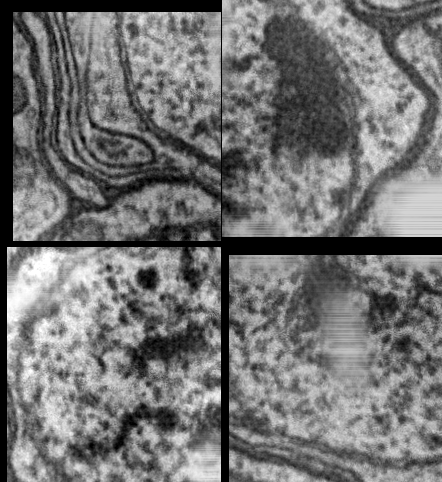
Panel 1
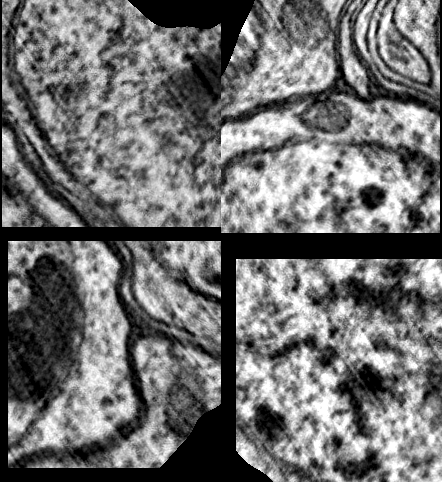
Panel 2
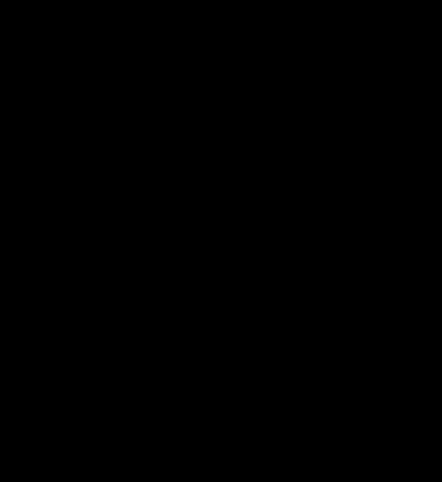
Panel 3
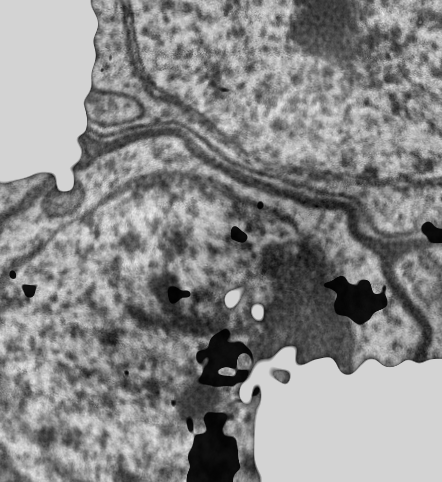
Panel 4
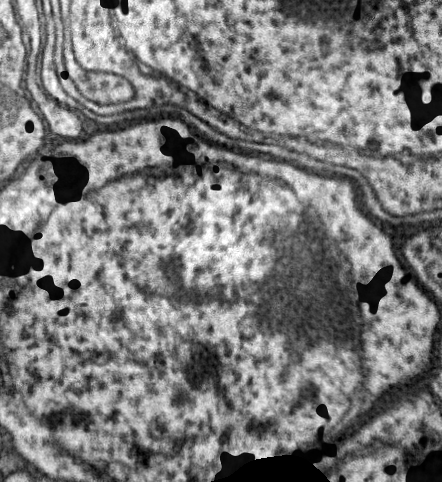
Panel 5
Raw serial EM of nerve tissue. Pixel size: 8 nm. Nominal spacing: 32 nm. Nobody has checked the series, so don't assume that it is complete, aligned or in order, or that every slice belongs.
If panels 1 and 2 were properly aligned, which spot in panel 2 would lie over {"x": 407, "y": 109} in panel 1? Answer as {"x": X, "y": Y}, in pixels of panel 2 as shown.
{"x": 112, "y": 407}

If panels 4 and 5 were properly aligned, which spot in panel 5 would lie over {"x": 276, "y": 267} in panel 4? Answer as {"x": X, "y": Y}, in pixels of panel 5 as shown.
{"x": 275, "y": 238}

